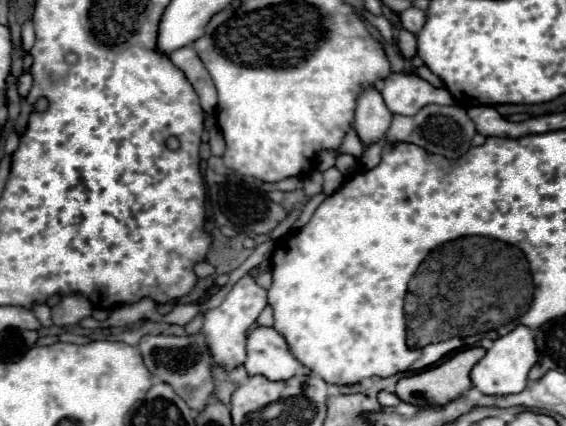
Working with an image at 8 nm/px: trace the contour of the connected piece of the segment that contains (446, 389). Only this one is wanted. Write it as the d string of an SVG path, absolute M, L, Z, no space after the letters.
M481 346L459 350L459 352L455 352L451 358L447 358L445 362L441 362L439 366L427 368L427 370L423 370L423 372L413 374L413 376L403 376L403 378L397 382L395 394L397 394L403 402L409 402L409 404L415 404L415 406L445 406L445 404L449 404L453 398L457 398L459 394L463 394L467 388L471 388L469 372L471 372L473 364L475 364L481 356L485 356L485 348L481 348Z

